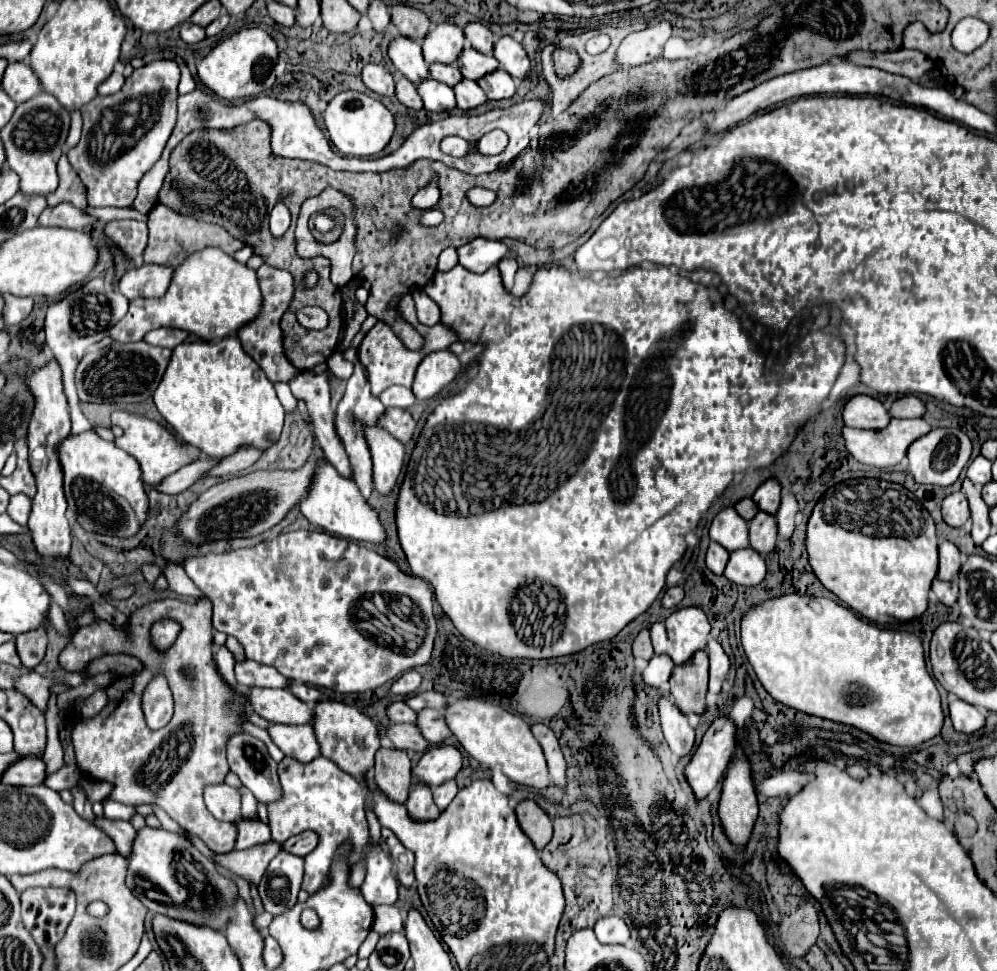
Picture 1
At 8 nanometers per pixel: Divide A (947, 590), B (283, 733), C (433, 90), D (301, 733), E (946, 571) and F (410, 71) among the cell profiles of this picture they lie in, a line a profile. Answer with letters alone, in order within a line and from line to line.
A
B D
C
E
F

